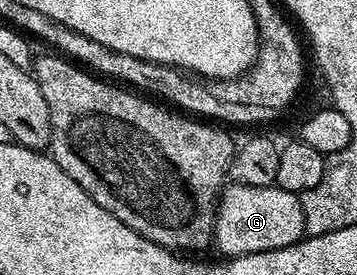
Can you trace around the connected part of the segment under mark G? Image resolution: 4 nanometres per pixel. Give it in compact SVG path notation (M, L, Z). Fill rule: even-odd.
M230 183L222 187L216 204L212 243L215 248L217 244L222 257L283 250L283 246L297 244L306 235L301 197L296 192L288 192L276 186L260 188Z

